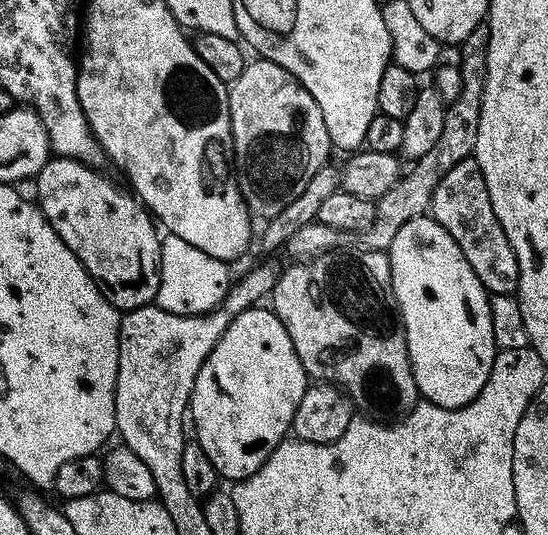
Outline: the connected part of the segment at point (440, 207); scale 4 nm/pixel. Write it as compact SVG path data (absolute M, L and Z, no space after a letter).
M476 159L459 161L459 165L435 185L431 217L455 237L459 249L463 249L463 257L467 257L467 265L475 269L490 296L512 296L516 292L519 269L515 249L511 249L511 241L507 241L507 233L503 233L503 225L499 225L499 217L495 217L495 209L491 209L487 181L483 181L483 169L479 169Z

